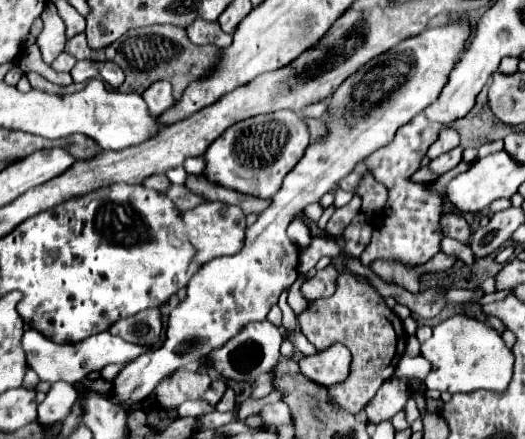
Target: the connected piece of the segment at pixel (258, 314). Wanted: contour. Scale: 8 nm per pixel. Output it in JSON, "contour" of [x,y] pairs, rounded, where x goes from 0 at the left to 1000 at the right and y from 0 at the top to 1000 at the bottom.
{"contour":[[[859,39],[848,57],[817,62],[806,80],[771,89],[760,107],[707,134],[669,171],[627,226],[627,312],[589,330],[562,390],[493,499],[467,522],[467,558],[444,585],[417,585],[375,613],[356,649],[356,677],[322,713],[318,772],[307,795],[288,795],[242,827],[219,868],[219,909],[261,923],[291,895],[299,872],[345,836],[364,836],[406,795],[425,790],[478,731],[501,731],[531,672],[566,636],[570,563],[547,540],[547,513],[589,462],[608,458],[642,412],[665,399],[699,353],[737,330],[756,294],[832,230],[844,194],[897,80],[897,52]]]}

